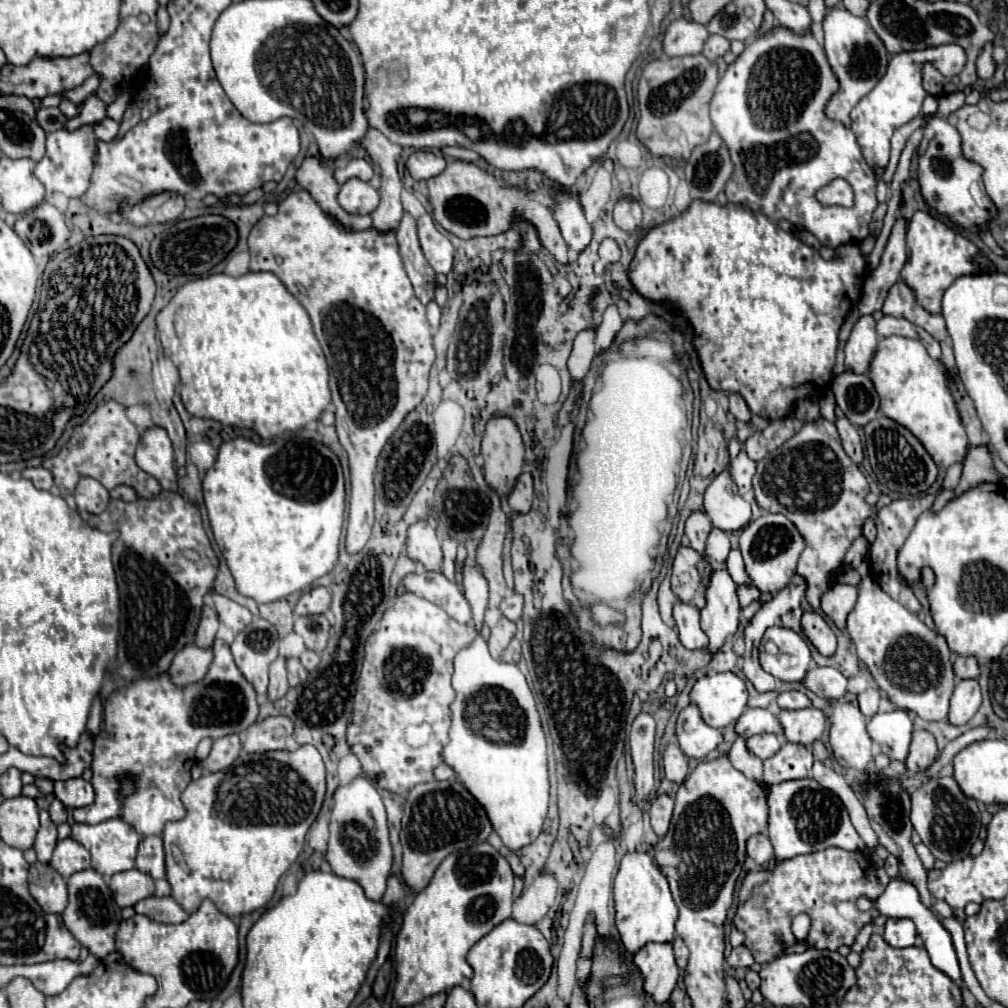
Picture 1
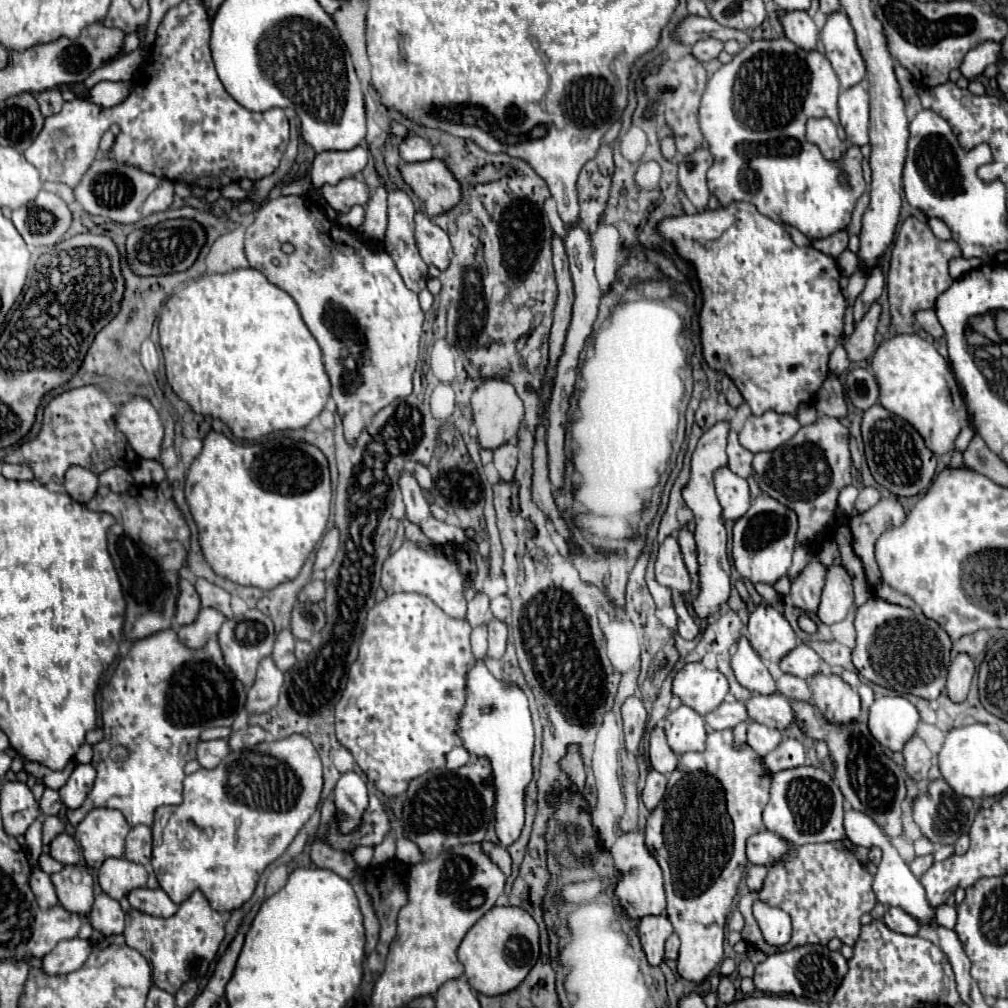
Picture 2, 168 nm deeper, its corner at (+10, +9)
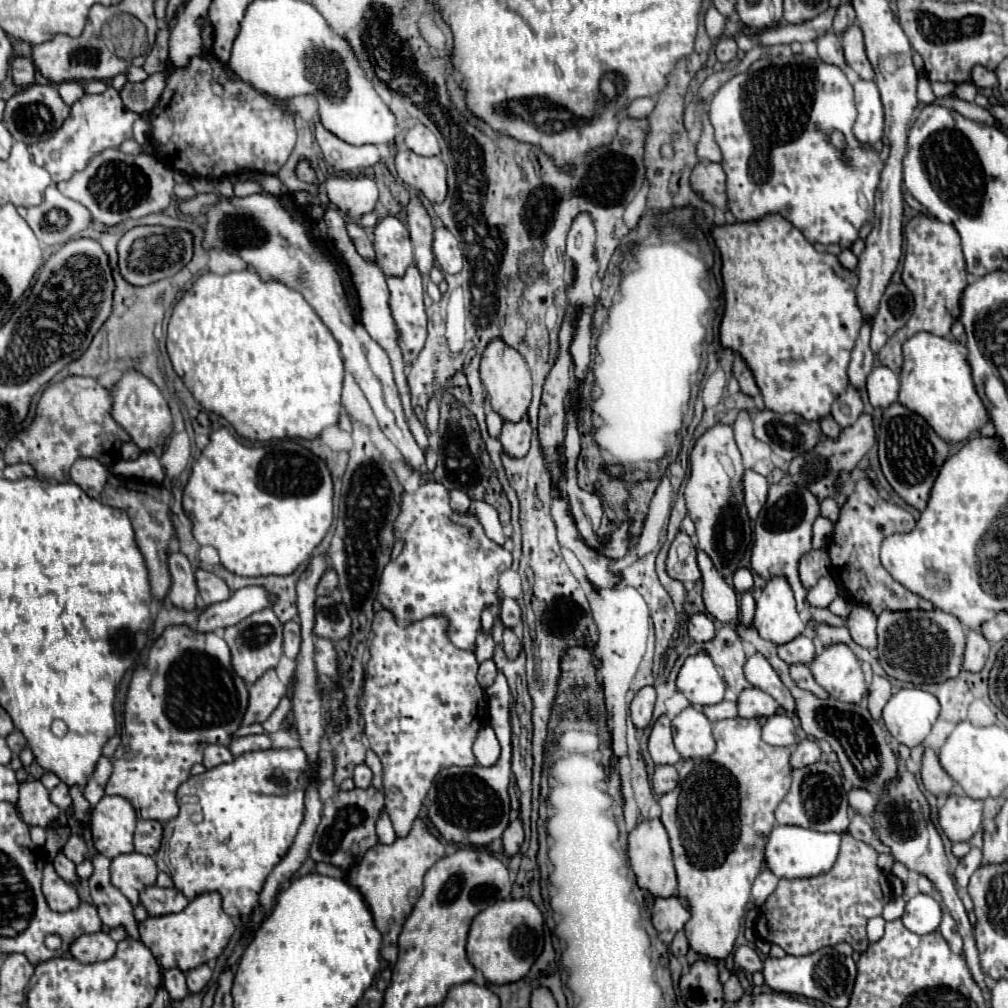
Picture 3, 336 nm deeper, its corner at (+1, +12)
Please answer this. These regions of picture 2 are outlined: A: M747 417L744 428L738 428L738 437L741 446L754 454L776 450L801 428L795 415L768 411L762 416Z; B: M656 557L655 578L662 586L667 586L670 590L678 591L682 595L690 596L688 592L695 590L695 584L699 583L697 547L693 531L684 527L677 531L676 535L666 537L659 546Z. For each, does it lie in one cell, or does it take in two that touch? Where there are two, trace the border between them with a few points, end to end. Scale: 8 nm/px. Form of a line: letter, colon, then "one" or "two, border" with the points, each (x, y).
A: one
B: two, border (676, 535), (681, 558), (694, 585)

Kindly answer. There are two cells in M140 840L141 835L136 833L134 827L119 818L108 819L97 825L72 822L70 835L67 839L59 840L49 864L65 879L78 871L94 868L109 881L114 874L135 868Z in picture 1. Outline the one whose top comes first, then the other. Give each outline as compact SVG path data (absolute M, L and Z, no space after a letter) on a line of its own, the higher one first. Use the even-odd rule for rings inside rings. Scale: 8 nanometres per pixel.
M108 819L97 825L85 825L82 823L71 823L70 838L81 843L91 856L91 868L98 871L105 880L111 880L111 877L120 871L128 871L135 868L135 859L141 835L136 833L132 825L122 821L122 819Z
M69 836L59 840L49 864L65 879L78 871L91 869L91 856L88 850Z

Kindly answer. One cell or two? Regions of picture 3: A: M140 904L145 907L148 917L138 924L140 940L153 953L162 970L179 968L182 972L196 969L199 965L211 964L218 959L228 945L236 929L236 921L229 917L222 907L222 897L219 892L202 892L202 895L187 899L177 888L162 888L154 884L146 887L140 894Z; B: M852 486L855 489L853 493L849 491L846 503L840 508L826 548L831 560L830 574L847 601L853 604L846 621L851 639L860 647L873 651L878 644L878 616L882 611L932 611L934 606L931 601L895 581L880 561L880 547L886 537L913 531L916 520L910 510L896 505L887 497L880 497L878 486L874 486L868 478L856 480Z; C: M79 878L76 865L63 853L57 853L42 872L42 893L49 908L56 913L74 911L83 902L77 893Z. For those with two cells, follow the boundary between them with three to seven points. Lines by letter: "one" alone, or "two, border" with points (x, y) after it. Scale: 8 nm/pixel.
A: two, border (189, 899), (188, 903), (177, 912), (148, 916)
B: two, border (853, 604), (865, 604), (877, 616)
C: two, border (51, 862), (54, 870), (63, 879), (76, 884)

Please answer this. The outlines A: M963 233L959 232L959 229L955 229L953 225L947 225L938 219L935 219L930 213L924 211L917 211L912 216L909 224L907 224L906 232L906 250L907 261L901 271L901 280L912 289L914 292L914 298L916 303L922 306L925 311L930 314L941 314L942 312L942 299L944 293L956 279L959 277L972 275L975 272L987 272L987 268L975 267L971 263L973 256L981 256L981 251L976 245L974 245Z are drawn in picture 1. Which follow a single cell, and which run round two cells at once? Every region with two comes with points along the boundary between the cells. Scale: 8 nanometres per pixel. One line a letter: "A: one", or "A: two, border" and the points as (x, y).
A: one

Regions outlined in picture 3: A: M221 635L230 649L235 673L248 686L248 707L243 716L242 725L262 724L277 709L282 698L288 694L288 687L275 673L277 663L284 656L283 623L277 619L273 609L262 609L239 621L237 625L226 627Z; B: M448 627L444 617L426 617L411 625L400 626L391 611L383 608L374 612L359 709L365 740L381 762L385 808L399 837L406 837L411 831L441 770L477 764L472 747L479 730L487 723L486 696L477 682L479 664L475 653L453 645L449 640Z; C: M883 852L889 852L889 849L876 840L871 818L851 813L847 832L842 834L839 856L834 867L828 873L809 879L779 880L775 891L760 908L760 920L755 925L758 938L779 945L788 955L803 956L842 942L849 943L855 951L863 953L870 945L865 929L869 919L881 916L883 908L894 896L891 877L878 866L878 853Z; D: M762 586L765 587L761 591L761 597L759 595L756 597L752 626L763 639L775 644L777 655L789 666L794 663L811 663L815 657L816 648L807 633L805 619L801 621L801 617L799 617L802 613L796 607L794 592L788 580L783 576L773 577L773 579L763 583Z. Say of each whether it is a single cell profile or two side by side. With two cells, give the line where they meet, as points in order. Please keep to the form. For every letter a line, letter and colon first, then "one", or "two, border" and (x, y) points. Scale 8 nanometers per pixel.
A: two, border (274, 668), (268, 668), (248, 686)
B: one
C: two, border (846, 833), (848, 832), (859, 840), (870, 844), (878, 852)
D: two, border (806, 633), (801, 633), (787, 642), (776, 646)

